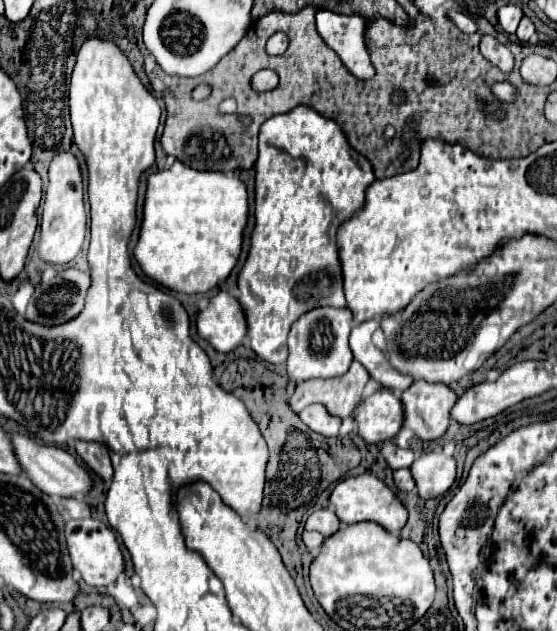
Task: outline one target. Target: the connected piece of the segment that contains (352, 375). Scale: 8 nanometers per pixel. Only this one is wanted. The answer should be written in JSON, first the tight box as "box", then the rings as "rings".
{"box":[290,361,370,419],"rings":[[[352,361],[348,373],[342,377],[302,381],[296,387],[294,395],[290,397],[290,407],[296,413],[300,413],[304,407],[308,407],[312,403],[322,403],[322,405],[326,405],[326,409],[332,415],[346,419],[360,405],[362,391],[364,391],[364,385],[368,383],[368,379],[370,379],[370,375],[364,371],[364,367],[356,361]]]}

